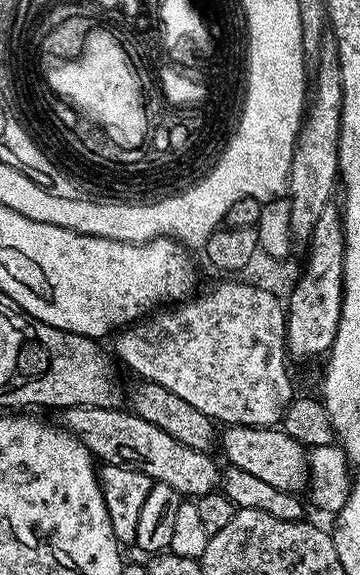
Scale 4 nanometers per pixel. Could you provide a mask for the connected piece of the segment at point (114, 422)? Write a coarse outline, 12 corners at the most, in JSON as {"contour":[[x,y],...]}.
{"contour":[[66,408],[59,423],[104,464],[217,491],[221,469],[118,408]]}

